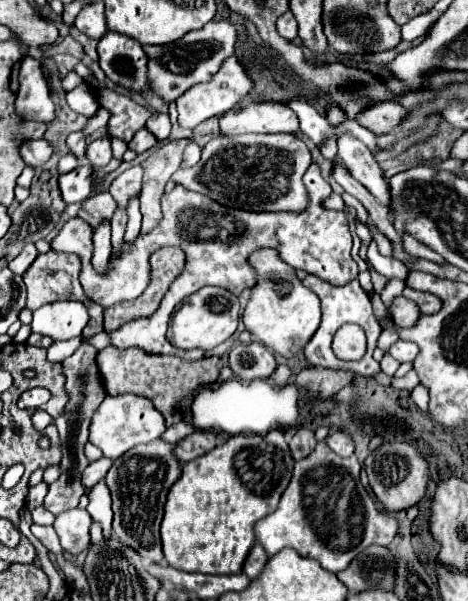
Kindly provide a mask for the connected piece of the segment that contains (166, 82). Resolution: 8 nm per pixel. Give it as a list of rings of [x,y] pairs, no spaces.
[[[210,21],[198,31],[186,33],[182,39],[168,43],[168,45],[144,45],[144,53],[148,55],[148,83],[150,89],[162,97],[166,103],[178,99],[186,89],[196,83],[206,83],[222,59],[234,53],[236,43],[236,29],[230,21]]]

